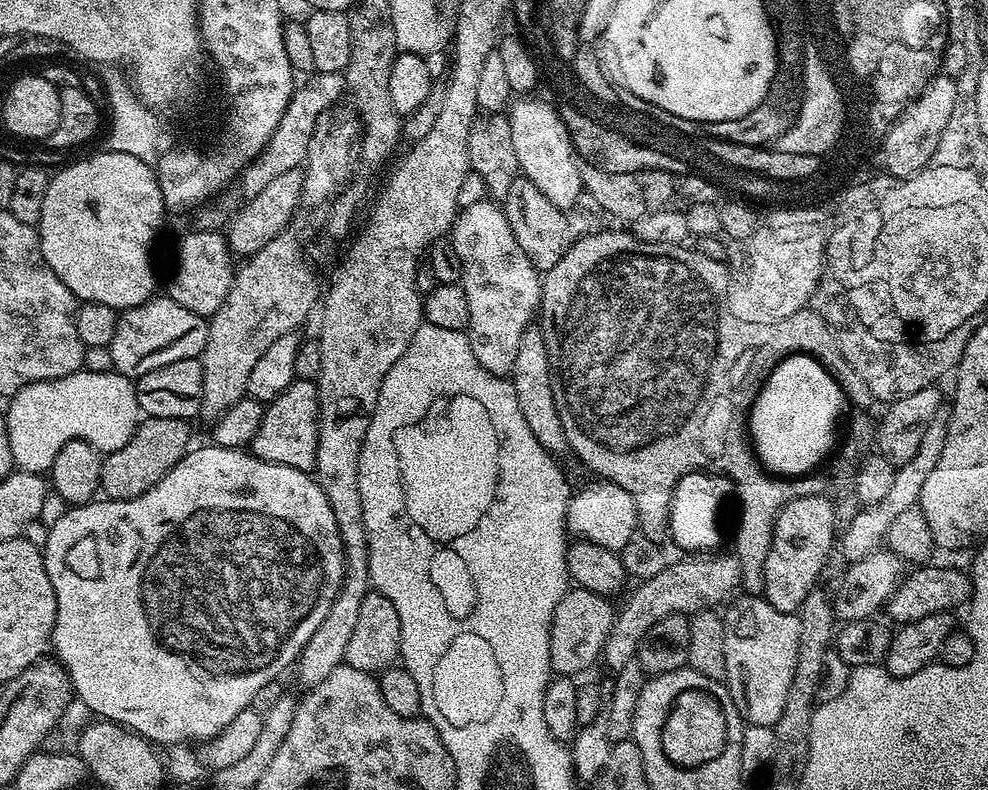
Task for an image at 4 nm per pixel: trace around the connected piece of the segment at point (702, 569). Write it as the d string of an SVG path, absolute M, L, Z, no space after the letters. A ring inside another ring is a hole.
M716 554L701 555L699 557L701 560L680 560L677 564L665 563L660 572L654 574L654 578L639 581L635 585L637 588L633 590L632 597L615 613L612 629L604 643L602 658L604 662L608 662L612 670L619 670L622 666L626 666L626 662L637 659L641 642L648 637L649 630L658 622L662 622L668 616L695 614L715 609L720 606L716 604L722 603L721 605L723 605L733 595L731 592L735 590L736 583L739 585L742 580L739 560L732 554L728 554L728 556L712 555Z

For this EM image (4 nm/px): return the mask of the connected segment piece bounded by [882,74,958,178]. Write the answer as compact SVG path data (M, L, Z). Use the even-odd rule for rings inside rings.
M938 74L926 86L924 93L893 122L882 141L884 164L892 178L914 176L933 163L935 150L950 122L950 114L954 114L954 102L957 98L956 80L951 76Z

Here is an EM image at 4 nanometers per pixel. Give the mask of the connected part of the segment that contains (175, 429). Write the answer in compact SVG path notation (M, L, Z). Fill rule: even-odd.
M149 416L141 419L136 425L136 433L118 450L107 453L100 462L100 492L110 500L133 500L146 490L150 490L176 463L190 450L193 443L189 421L178 418L154 418Z

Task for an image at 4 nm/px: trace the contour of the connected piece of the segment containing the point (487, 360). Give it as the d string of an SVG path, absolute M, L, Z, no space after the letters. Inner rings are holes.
M491 199L476 200L457 215L450 239L462 261L461 281L470 306L466 335L478 362L488 372L505 375L517 357L518 342L540 306L541 273L536 271L506 222L504 209Z

